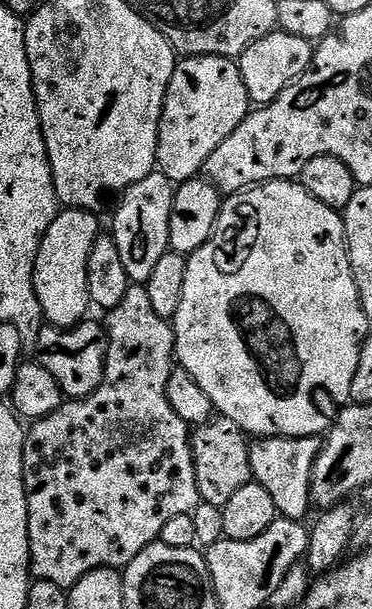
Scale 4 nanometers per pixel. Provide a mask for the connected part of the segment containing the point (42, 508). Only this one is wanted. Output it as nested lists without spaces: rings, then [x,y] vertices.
[[[139,284],[128,285],[125,300],[121,300],[121,304],[106,311],[105,317],[107,317],[107,322],[105,321],[107,363],[101,384],[88,398],[64,401],[63,405],[57,408],[57,412],[38,419],[32,425],[35,427],[32,430],[30,427],[26,431],[23,440],[23,479],[25,480],[25,496],[29,508],[31,576],[32,579],[41,582],[57,584],[66,591],[70,591],[71,587],[77,584],[77,580],[81,580],[94,570],[126,568],[146,546],[151,546],[159,541],[161,528],[165,528],[167,521],[174,520],[175,517],[182,514],[190,514],[201,501],[195,479],[195,465],[191,455],[189,428],[183,423],[181,416],[177,416],[177,412],[173,412],[167,395],[169,376],[177,366],[174,325],[168,319],[157,316],[157,311],[153,309],[153,303],[149,301],[149,292]]]

